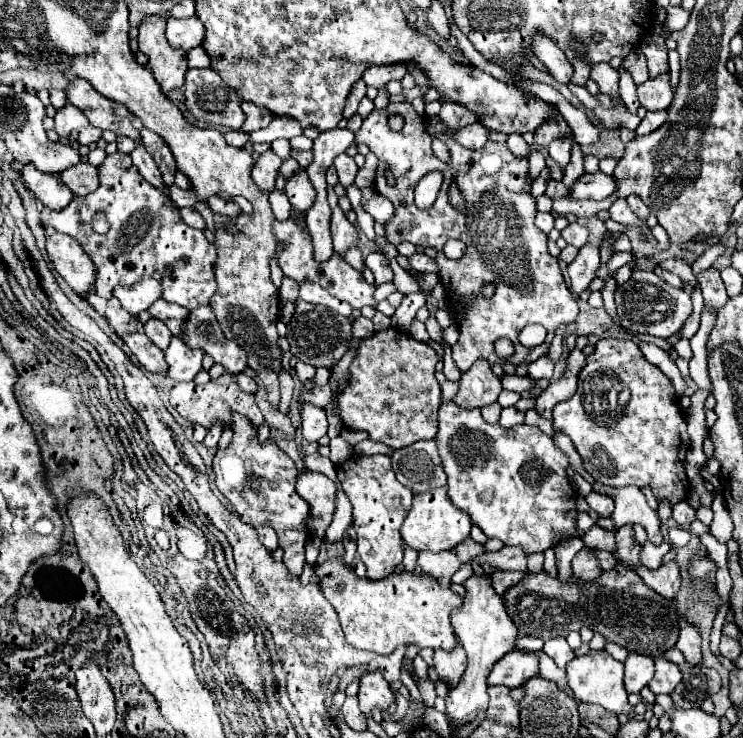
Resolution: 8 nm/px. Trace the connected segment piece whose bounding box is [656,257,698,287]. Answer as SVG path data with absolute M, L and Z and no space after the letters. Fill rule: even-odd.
M678 257L678 259L664 259L664 261L658 261L656 265L658 265L660 269L664 269L664 271L670 271L670 273L678 275L682 281L690 283L692 287L698 285L698 283L696 283L696 277L694 277L694 273L692 273L690 263L688 263L686 259L682 259L682 257Z

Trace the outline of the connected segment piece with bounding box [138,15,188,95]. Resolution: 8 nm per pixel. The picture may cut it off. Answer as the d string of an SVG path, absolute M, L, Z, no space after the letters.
M146 15L140 21L138 45L144 55L148 55L148 67L152 69L162 91L168 95L172 89L184 85L184 75L188 71L186 51L170 47L164 35L166 19L160 15Z

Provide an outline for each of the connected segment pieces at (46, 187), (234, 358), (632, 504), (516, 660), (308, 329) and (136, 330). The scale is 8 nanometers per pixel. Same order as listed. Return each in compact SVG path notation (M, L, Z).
M24 165L22 179L26 187L34 193L36 199L40 199L50 209L64 209L74 193L68 189L68 185L62 183L60 175L50 175L44 171L38 171L34 165Z
M200 305L190 313L184 335L186 345L204 349L208 355L212 355L214 363L220 363L228 373L236 375L248 367L246 351L236 341L230 341L222 335L210 305Z
M594 485L594 491L606 493L614 497L616 501L616 509L612 513L612 519L618 527L626 525L626 523L640 523L646 533L648 533L648 541L652 541L654 545L662 543L662 531L658 525L658 515L656 511L652 511L646 503L644 493L638 487L624 487L624 489L612 489L612 487L604 487L604 485Z
M510 651L498 665L494 665L488 685L506 685L506 687L520 687L524 685L530 677L538 675L538 663L540 657L534 653L524 653L524 651Z
M298 301L296 311L292 315L292 321L288 323L286 339L290 343L290 353L296 355L300 361L312 365L312 367L330 367L336 361L344 357L344 353L350 349L352 337L352 321L348 317L342 317L334 313L332 309L326 309L322 305L310 305L304 301Z
M112 297L106 305L106 319L144 369L152 373L166 373L164 353L146 337L144 325L138 321L138 317L126 313L116 297Z

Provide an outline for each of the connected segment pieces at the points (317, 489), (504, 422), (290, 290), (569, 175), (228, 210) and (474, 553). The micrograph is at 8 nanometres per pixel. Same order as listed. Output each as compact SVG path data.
M302 471L298 475L296 493L310 505L310 517L306 521L306 527L310 529L310 533L324 537L334 515L334 501L336 501L334 481L322 473Z
M508 407L508 409L502 409L502 415L500 415L500 425L502 427L514 427L514 425L520 425L524 423L524 413L520 413L516 407Z
M284 277L282 287L280 287L280 299L282 301L298 301L298 283Z
M574 143L574 147L572 147L572 159L570 159L568 167L564 169L564 179L562 179L562 183L568 189L570 189L570 185L574 185L574 181L578 177L582 177L582 173L584 173L584 165L582 163L584 163L582 161L582 149L580 149L578 143Z
M220 195L218 197L208 197L208 201L202 201L202 203L206 203L212 209L212 213L222 215L222 217L228 217L232 221L236 221L236 217L242 213L242 209L234 201L222 199Z
M468 537L468 539L464 539L462 543L456 545L456 555L458 555L460 563L468 563L468 561L472 561L474 557L478 557L482 553L486 553L484 545L476 543L472 537Z

